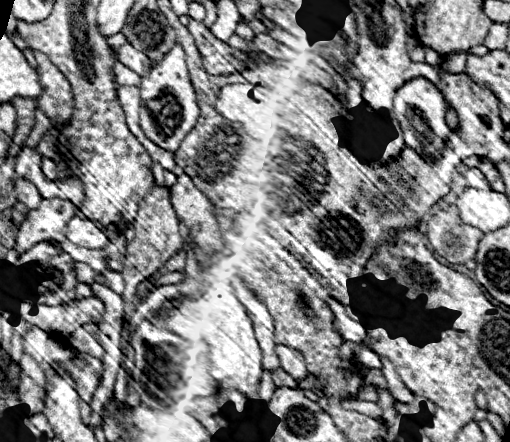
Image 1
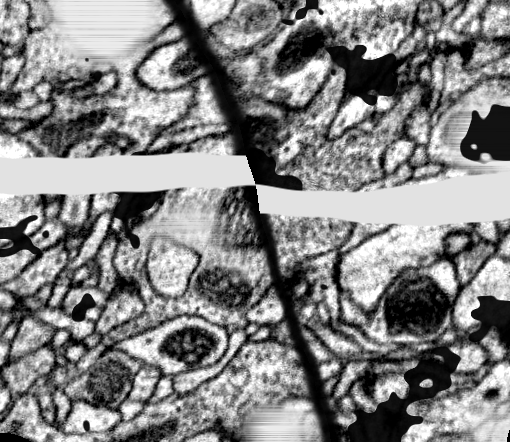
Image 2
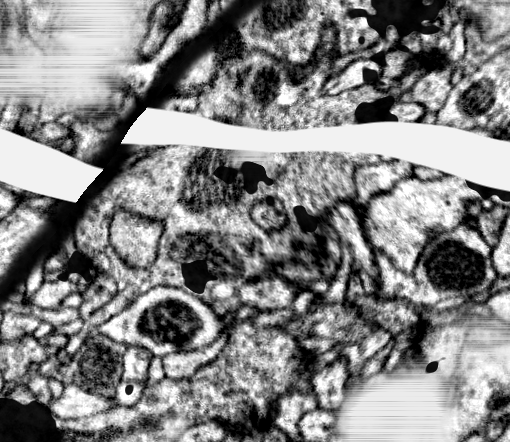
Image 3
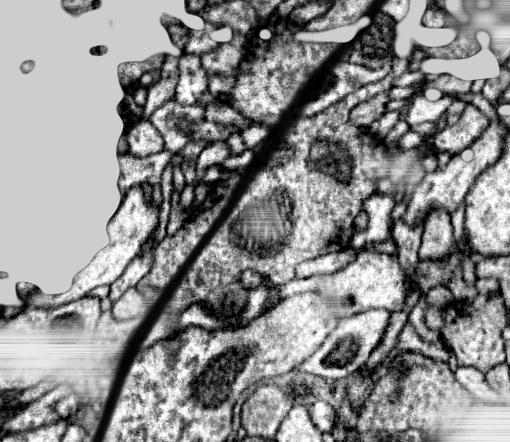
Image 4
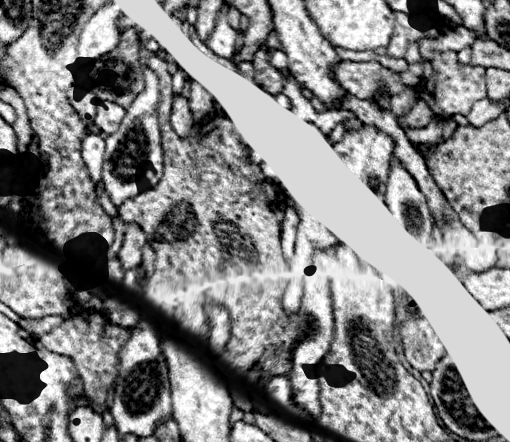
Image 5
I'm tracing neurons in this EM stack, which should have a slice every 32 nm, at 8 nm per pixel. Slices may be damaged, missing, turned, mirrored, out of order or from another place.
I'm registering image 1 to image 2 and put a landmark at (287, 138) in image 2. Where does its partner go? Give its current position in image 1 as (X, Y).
(335, 259)

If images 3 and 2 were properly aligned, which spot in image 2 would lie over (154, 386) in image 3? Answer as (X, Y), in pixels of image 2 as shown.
(159, 402)

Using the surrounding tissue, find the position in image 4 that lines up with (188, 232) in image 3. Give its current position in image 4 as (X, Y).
(283, 168)

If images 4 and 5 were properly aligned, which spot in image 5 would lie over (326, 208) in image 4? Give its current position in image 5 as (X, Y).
(248, 195)

